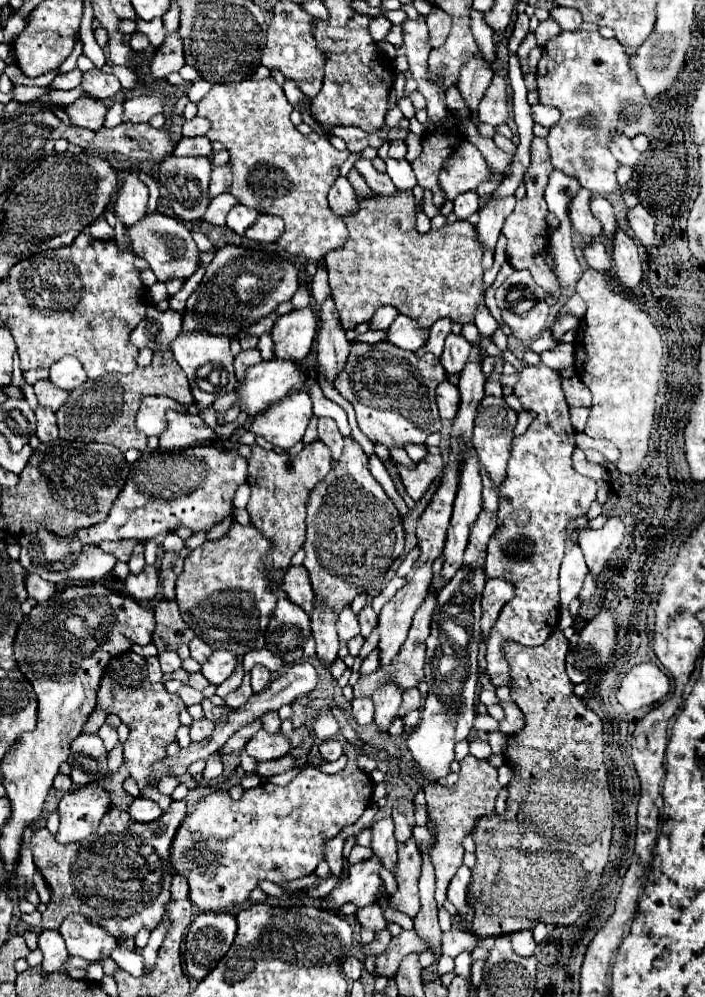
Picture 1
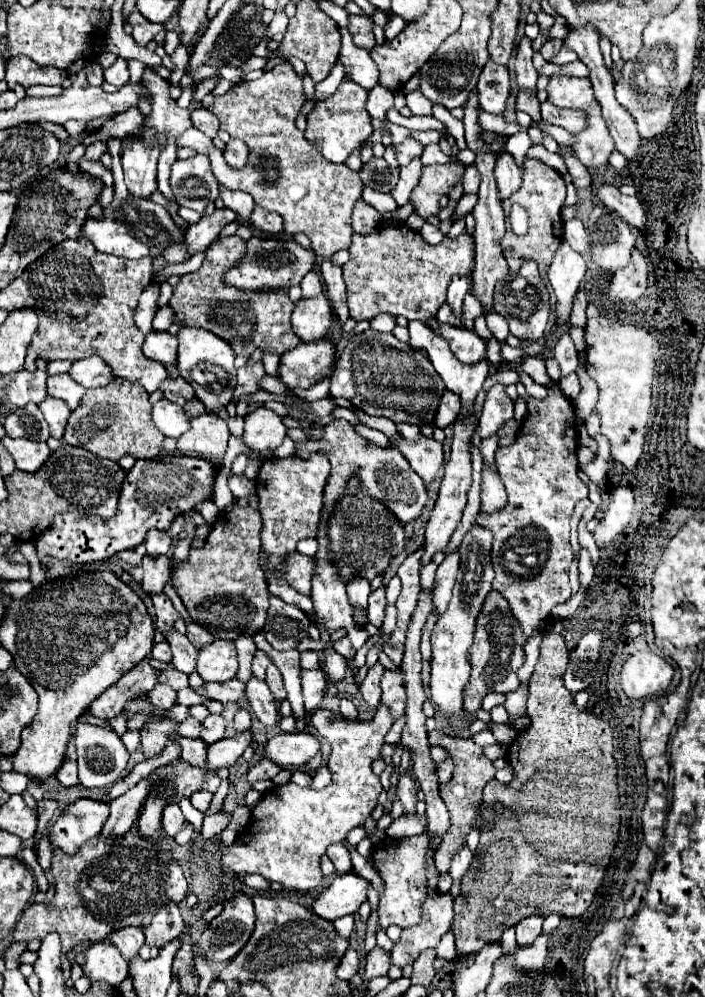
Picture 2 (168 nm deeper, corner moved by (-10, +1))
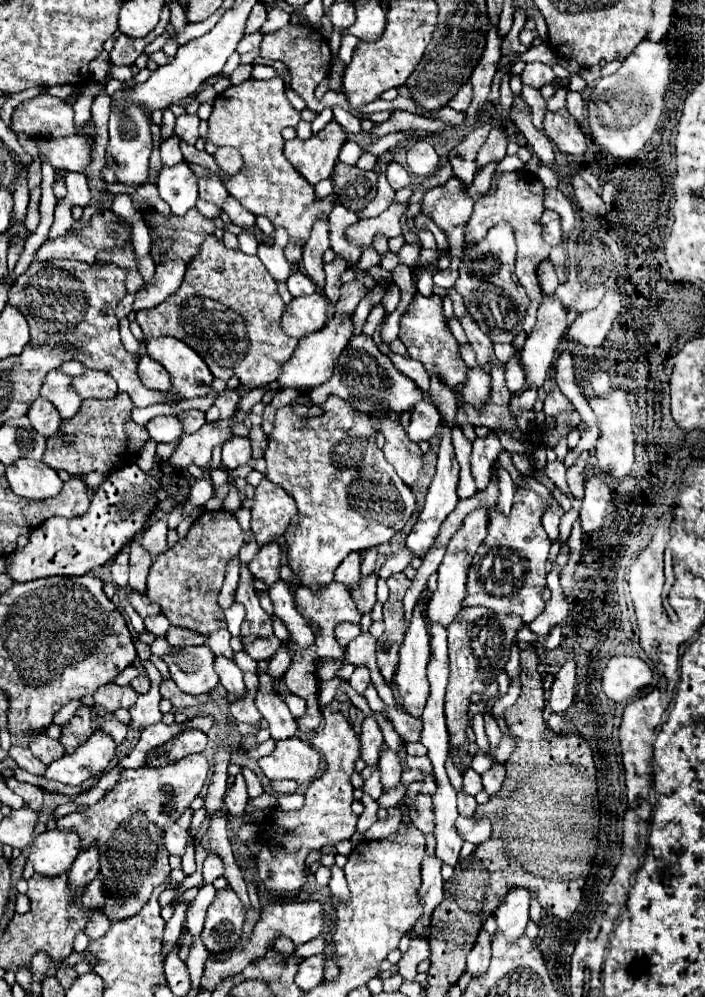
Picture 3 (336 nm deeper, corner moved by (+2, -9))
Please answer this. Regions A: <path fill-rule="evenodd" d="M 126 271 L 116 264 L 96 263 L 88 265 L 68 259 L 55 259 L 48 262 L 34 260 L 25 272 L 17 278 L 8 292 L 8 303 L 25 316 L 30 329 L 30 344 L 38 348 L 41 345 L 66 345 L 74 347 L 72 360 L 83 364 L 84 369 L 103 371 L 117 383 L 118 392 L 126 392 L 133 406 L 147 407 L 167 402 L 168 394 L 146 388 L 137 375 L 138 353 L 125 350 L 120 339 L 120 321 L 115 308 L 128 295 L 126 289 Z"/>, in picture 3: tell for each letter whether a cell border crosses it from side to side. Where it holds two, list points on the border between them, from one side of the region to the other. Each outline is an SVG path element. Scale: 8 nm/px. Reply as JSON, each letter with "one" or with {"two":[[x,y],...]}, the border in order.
{"A":"one"}

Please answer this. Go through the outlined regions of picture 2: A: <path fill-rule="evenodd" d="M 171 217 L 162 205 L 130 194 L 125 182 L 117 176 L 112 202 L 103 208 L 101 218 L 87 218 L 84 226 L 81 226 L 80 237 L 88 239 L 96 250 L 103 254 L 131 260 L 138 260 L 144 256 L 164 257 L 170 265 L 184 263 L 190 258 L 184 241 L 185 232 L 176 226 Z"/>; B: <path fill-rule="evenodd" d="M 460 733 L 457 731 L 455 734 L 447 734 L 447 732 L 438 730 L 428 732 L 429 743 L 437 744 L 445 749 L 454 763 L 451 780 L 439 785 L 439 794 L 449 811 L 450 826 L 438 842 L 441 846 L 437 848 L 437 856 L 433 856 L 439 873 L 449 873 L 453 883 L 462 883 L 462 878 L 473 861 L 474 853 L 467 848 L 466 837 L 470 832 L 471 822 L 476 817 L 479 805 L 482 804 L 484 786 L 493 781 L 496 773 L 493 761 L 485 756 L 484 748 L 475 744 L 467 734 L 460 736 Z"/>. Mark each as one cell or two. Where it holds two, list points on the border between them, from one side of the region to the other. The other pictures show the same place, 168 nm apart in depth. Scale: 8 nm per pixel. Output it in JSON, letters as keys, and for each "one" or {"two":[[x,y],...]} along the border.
{"A":"one","B":{"two":[[465,842],[451,856],[448,867],[449,872]]}}

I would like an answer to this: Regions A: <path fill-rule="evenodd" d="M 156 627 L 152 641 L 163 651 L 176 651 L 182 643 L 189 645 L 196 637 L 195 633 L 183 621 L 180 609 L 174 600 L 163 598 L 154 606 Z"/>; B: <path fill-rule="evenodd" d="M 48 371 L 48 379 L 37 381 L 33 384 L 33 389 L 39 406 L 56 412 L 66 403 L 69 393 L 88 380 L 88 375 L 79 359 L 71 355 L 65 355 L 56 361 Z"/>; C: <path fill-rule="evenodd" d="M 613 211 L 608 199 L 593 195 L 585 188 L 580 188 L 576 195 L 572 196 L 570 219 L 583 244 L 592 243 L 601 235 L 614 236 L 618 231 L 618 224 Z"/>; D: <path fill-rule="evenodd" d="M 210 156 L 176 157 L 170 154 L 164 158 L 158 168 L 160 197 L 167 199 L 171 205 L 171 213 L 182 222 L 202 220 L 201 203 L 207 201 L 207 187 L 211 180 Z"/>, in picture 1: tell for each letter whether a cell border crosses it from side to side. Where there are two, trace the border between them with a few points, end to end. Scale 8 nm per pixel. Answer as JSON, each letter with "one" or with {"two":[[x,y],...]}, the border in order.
{"A":"one","B":{"two":[[48,377],[56,386],[69,392]]},"C":{"two":[[593,195],[589,202],[589,210],[602,225],[603,234]]},"D":"one"}

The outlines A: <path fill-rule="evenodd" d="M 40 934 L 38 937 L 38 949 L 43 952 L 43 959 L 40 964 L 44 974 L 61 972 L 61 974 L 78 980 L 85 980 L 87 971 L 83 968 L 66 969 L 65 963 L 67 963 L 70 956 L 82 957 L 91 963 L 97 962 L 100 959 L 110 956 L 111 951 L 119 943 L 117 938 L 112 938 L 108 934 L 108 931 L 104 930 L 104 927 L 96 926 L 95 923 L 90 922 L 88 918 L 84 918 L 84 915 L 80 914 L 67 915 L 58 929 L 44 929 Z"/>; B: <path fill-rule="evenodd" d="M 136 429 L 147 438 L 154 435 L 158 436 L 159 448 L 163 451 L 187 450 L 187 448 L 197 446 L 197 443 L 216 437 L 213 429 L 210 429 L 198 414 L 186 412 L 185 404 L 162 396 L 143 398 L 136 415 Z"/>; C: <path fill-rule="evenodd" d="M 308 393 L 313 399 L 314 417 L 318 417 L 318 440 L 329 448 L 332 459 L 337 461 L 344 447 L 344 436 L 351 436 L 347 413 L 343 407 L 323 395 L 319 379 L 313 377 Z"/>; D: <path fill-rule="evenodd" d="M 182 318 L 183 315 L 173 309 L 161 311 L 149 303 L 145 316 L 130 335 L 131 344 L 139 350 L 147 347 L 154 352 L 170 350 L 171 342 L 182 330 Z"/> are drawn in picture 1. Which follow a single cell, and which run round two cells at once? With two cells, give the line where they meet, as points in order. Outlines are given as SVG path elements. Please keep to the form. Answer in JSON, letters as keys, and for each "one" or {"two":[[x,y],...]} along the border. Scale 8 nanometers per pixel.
{"A":{"two":[[58,929],[66,951],[70,955]]},"B":{"two":[[185,412],[170,408],[165,413],[166,427],[161,434],[157,435]]},"C":{"two":[[318,418],[330,417],[338,430],[344,435]]},"D":"one"}

